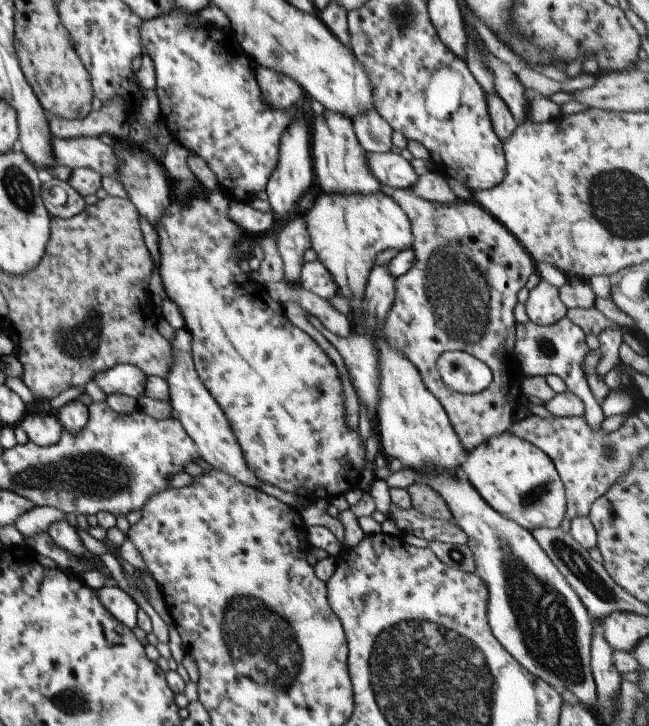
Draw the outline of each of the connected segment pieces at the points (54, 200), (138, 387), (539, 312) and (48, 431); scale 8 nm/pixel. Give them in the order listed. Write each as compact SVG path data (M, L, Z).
M43 177L41 198L51 217L68 219L77 216L87 207L82 197L68 182Z
M116 364L96 374L93 380L107 396L124 394L138 400L144 393L148 376L134 364Z
M544 280L530 291L525 306L530 321L542 326L555 324L567 317L568 313L568 308L560 299L559 290Z
M31 410L20 420L19 426L26 432L29 441L38 446L54 446L62 436L62 426L51 413L38 414Z

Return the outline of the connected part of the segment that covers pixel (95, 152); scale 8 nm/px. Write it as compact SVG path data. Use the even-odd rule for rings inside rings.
M52 135L52 150L58 165L71 169L90 168L101 176L108 175L118 180L114 145L104 144L100 137L62 140Z

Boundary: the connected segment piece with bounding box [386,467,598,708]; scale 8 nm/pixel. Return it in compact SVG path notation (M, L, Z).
M404 468L391 473L386 478L388 488L408 489L416 480L432 486L446 502L453 520L462 528L463 534L470 538L470 548L476 562L476 574L488 590L488 607L486 616L490 630L500 645L531 674L552 686L558 693L569 690L577 696L580 703L588 708L598 704L596 684L591 670L592 634L595 623L586 611L584 604L560 574L560 568L554 566L546 552L538 545L530 531L519 526L516 522L501 516L493 510L462 473L452 476L448 472L428 470L426 474Z

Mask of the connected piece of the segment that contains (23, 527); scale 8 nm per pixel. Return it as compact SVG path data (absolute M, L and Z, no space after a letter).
M38 506L24 512L14 526L24 538L32 538L36 534L48 531L54 522L66 521L66 514L60 508L50 506Z

